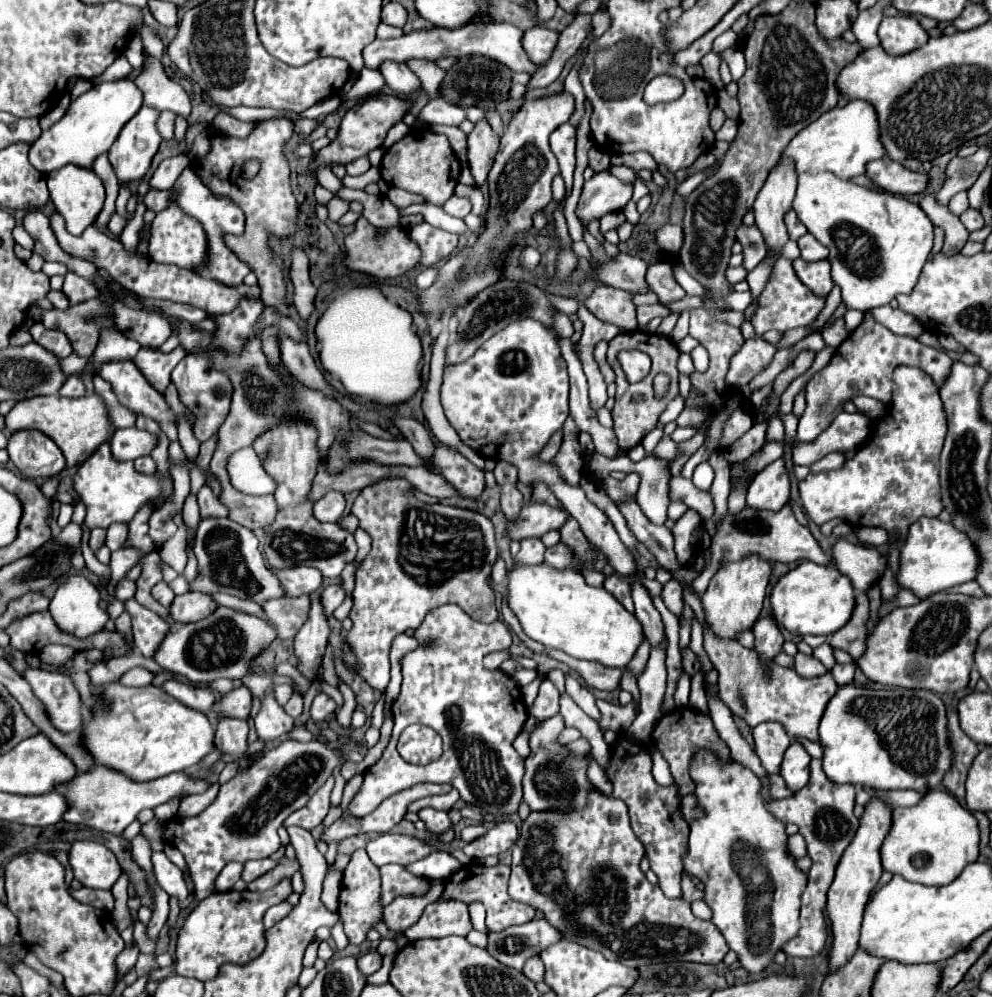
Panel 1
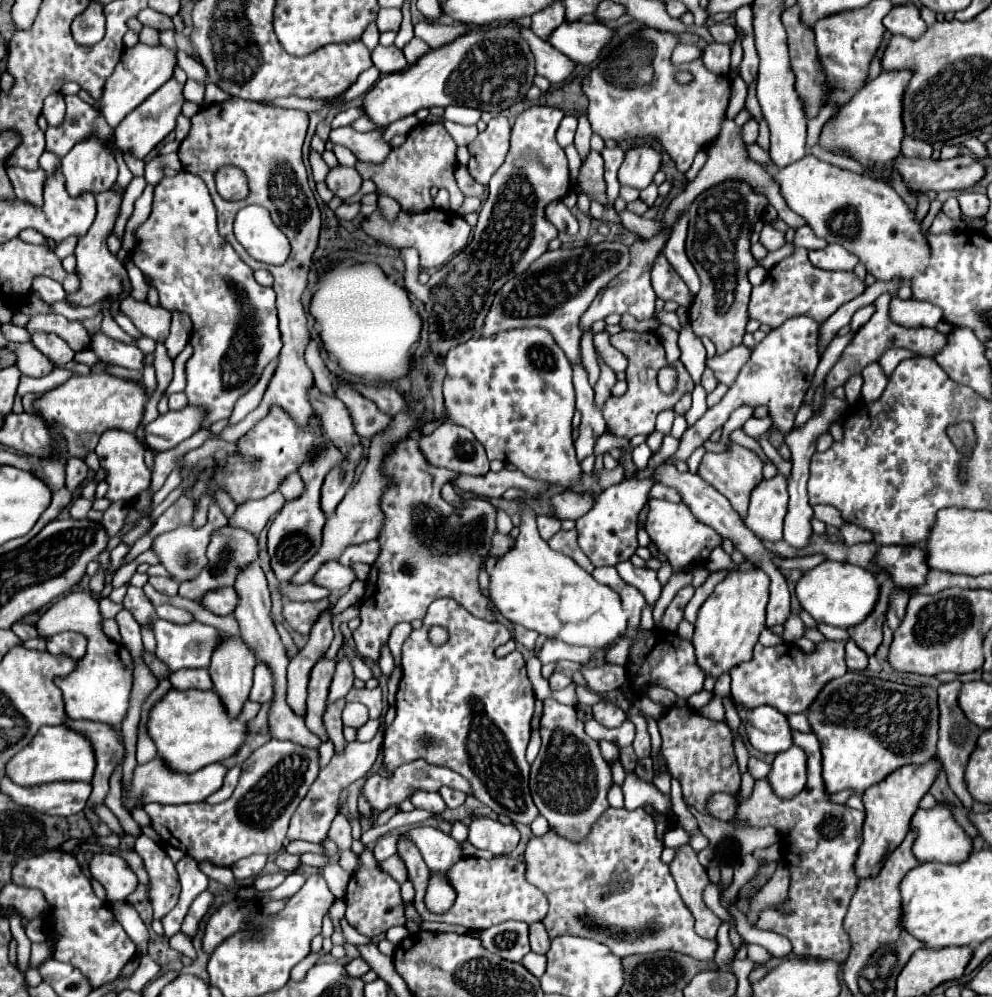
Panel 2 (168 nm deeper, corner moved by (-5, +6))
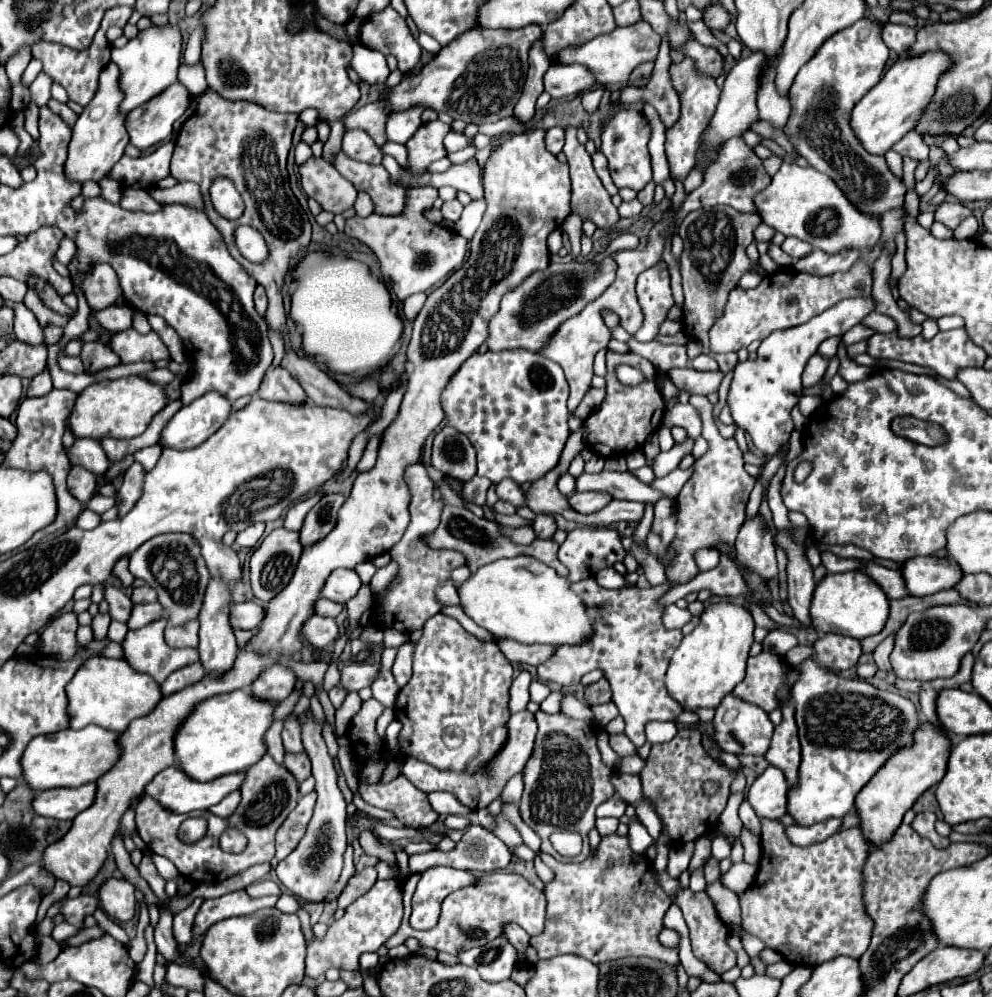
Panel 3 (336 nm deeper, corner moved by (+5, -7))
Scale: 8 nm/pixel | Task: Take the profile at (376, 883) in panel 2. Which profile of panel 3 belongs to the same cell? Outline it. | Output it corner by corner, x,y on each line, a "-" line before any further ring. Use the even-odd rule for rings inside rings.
377,880
377,884
357,898
347,910
345,916
335,920
323,938
313,938
307,944
307,968
305,974
311,978
323,976
329,968
337,970
357,970
359,956
363,952
377,952
379,946
389,940
403,918
403,904
401,904
401,890
397,880

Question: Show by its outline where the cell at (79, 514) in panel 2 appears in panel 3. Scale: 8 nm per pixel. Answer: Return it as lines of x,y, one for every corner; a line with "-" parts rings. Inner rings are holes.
85,510
85,512
77,518
77,524
75,524
75,526
83,528
83,530
93,530
93,528
97,528
99,524
101,524
101,514
91,512
91,510

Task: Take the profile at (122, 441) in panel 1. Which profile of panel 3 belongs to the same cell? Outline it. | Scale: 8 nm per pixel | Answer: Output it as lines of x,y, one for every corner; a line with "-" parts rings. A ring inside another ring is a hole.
209,392
195,402
183,406
165,426
161,434
163,448
195,448
217,432
231,414
231,400
223,394

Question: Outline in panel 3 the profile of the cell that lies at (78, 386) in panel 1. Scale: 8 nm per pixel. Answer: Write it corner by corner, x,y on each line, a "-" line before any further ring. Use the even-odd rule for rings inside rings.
63,353
59,359
58,363
60,368
72,374
79,374
83,372
83,364
79,356
77,357
70,357

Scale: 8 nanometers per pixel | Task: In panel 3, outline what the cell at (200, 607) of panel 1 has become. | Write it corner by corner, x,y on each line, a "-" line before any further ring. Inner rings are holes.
243,602
231,606
231,626
241,630
257,628
265,618
265,608
257,602

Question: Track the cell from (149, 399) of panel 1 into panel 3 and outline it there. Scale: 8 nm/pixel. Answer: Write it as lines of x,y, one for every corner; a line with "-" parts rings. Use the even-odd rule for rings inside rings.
87,342
87,344
83,344
81,360
85,364
85,372
89,372
89,370
103,370
103,368
111,368
111,366
119,364
117,354
113,354
113,350
109,350
109,346
105,346
101,342

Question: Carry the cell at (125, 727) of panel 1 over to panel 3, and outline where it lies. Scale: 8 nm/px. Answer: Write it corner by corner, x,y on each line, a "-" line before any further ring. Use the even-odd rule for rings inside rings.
249,688
219,694
201,702
175,736
175,754
181,760
181,770
199,782
207,782
221,774
249,770
249,766
259,762
267,752
265,732
273,724
275,708
277,702
257,698

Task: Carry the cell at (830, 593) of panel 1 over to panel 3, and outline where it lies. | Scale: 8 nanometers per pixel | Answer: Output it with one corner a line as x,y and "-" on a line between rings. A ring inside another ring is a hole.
839,572
827,574
821,584
817,584
811,602
813,628
819,634
835,632
851,638
867,638
883,630
889,618
889,598
865,572

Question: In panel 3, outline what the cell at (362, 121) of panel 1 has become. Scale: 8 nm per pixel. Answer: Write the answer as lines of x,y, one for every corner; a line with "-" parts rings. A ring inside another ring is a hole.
525,26
517,30
481,30
473,28
465,34
461,34
457,40
453,40
449,46
445,46
433,60
417,74
417,76
403,76
401,84
395,86
385,100
391,102
393,110
407,110
409,106
423,104
427,108
433,108
437,112
447,112
455,120
473,122
473,124
487,124
497,122
501,118
507,118
513,114
513,106
517,104
517,98
521,98
521,90
527,78
527,54
529,46
537,42
537,38
543,36
543,30
539,26

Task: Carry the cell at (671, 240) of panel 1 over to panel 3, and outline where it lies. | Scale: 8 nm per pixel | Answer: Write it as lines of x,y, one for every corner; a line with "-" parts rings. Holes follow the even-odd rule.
573,126
565,128
565,148
563,148
567,162
571,166
571,182
573,182
573,194
571,194
571,210
573,214
581,216
581,220
591,220
597,228
603,230
611,230
617,220
619,220
619,212
611,202
611,196
607,194
607,190
603,188
599,176
595,174
595,168
591,164
591,156
587,154
585,146
577,140
577,130

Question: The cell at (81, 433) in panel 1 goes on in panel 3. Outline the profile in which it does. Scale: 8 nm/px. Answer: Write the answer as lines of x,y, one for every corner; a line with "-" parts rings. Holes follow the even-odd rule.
131,374
125,378
115,378
115,380
103,380
87,386
77,402
75,408
69,416
69,426
77,438
135,438
141,436
151,418
165,408
169,402
165,388
159,384
153,384
151,380

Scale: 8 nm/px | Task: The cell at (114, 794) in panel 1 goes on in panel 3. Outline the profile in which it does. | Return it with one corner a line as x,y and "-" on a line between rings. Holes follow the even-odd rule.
165,768
163,772
159,772
145,788
145,794
155,798
157,802
161,802
161,806
165,806
171,812
177,814
185,814
191,810
207,810
215,804
219,804
227,794
235,792
241,788
241,782
245,780
245,772
235,772
235,774
225,774
221,778
215,778
211,782
193,782
193,778
189,778
187,774
181,774
179,768

